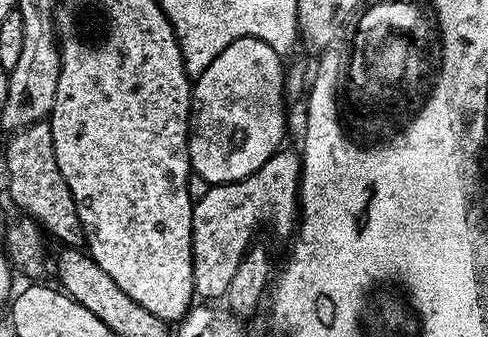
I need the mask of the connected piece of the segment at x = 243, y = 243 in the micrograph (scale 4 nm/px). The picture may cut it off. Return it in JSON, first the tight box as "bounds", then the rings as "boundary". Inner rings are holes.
{"bounds":[192,149,301,301],"boundary":[[[281,149],[275,155],[271,155],[257,171],[250,173],[250,177],[233,183],[217,183],[209,186],[206,195],[194,203],[192,208],[192,268],[196,295],[204,298],[201,300],[218,299],[220,301],[225,298],[230,279],[253,242],[252,234],[263,223],[269,223],[276,235],[291,236],[295,232],[300,209],[300,160],[301,156],[297,152],[295,155],[292,151]]]}

